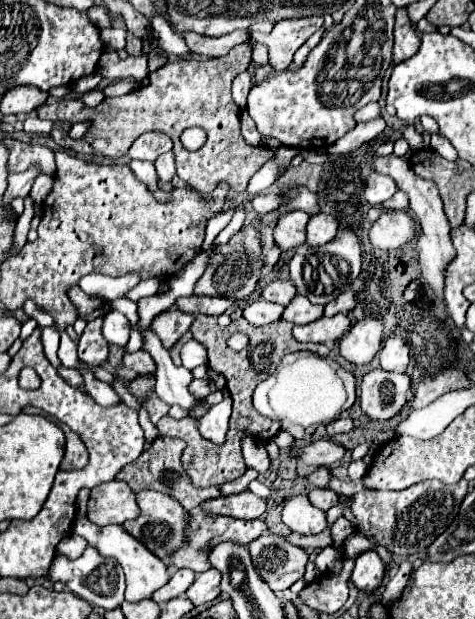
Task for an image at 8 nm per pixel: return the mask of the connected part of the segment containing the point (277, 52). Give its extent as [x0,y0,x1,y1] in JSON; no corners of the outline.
[251,17,323,71]

